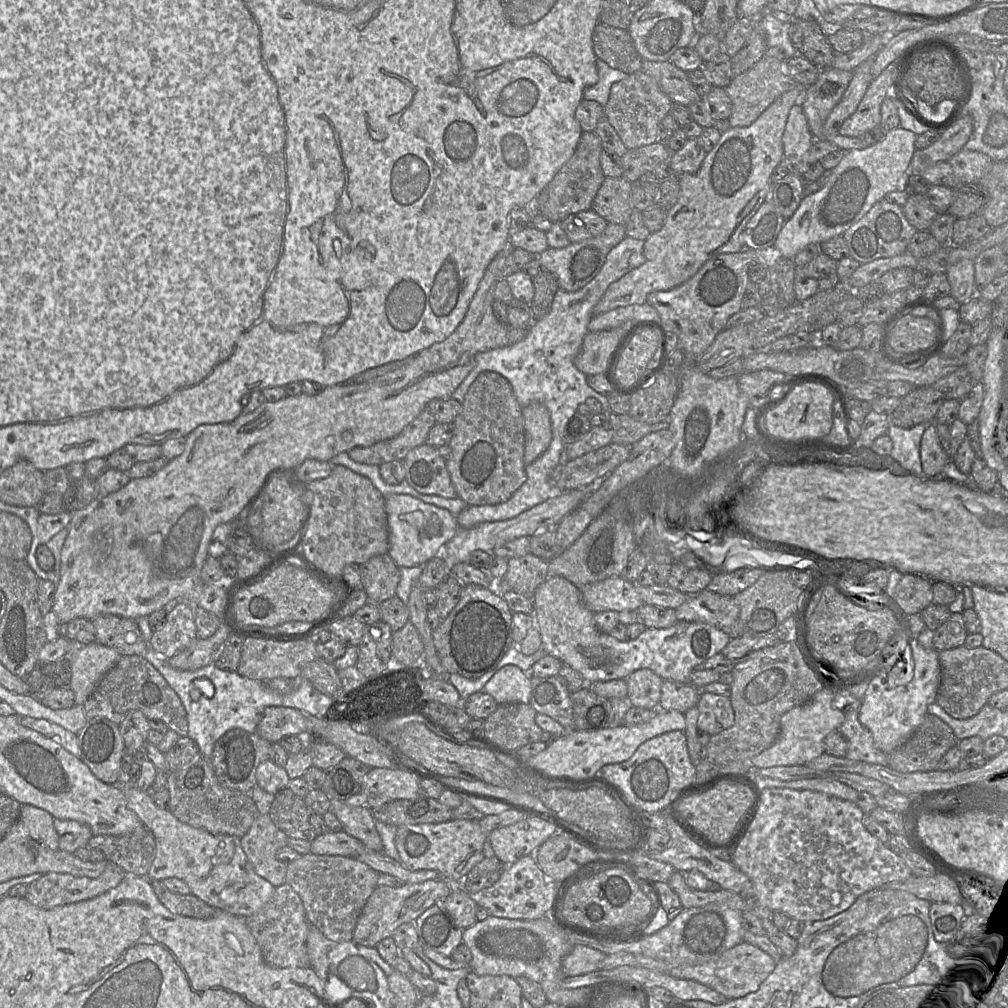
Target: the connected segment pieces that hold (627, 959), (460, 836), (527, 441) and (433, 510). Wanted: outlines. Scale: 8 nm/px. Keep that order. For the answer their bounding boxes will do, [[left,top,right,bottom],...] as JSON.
[[601,941,777,1000],[395,819,488,881],[521,402,552,465],[383,494,459,567]]

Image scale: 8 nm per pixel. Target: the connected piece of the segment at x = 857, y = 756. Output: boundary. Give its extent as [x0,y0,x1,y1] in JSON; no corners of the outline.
[838,711,888,765]

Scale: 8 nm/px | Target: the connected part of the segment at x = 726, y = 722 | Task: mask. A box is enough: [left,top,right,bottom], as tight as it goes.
[697,692,734,736]

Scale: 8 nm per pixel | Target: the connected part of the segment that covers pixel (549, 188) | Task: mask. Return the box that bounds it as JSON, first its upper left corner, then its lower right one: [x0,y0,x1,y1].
[533,131,605,223]

